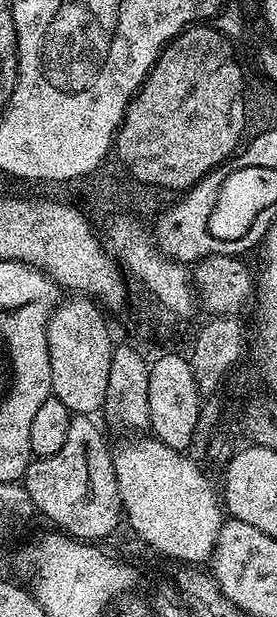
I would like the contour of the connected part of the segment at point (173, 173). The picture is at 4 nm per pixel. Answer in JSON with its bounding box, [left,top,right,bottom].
[116,24,241,192]

